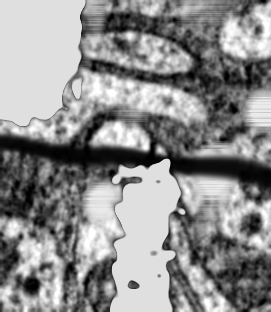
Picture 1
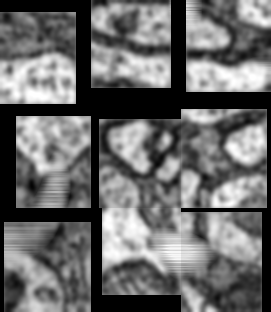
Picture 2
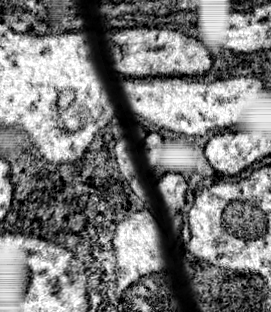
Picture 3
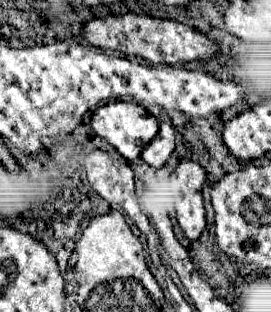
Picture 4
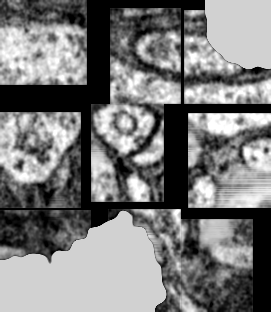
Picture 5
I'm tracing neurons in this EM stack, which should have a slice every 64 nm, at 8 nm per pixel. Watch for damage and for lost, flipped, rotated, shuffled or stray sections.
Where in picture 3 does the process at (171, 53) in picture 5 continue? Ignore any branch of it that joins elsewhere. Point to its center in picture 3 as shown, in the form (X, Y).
(145, 52)

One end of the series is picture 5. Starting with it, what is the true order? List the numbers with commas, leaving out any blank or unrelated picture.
5, 3, 2, 4, 1

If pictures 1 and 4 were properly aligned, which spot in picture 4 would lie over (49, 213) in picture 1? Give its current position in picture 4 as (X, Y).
(48, 228)

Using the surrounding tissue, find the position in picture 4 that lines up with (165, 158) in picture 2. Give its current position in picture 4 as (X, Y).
(157, 143)

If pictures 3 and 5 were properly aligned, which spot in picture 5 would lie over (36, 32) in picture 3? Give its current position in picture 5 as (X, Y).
(9, 21)

